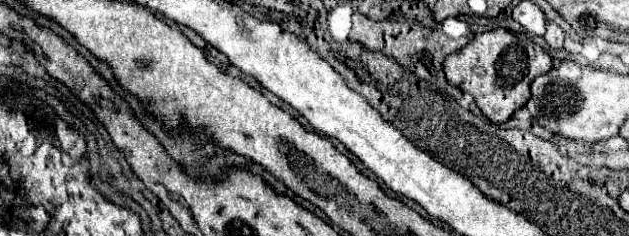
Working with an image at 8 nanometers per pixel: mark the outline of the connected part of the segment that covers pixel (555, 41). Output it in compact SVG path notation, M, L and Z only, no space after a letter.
M548 23L548 25L546 25L544 39L548 41L548 45L550 45L552 49L562 49L562 43L564 43L564 31L562 31L556 23Z

